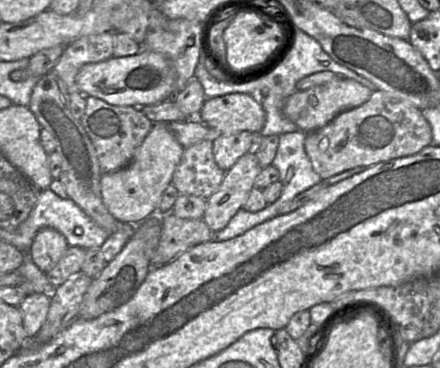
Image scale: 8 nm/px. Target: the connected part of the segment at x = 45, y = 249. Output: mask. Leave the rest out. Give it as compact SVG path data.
M44 227L37 232L28 255L41 271L48 273L57 265L68 247L64 235L53 228Z

